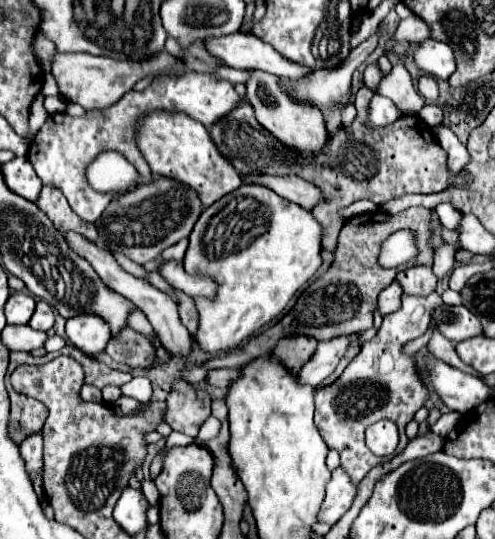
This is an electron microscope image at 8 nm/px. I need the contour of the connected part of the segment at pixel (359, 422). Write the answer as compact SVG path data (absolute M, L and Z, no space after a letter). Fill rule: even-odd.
M436 291L426 297L404 295L402 307L384 317L378 333L372 339L368 339L366 343L362 343L360 353L344 369L344 373L334 383L316 391L314 423L316 423L322 439L326 441L326 445L340 453L342 467L348 471L348 475L352 477L354 483L360 483L374 465L390 459L390 457L378 457L366 447L364 431L370 423L376 423L380 419L392 419L398 425L400 443L398 443L396 453L400 453L408 443L404 427L408 421L414 419L414 413L426 403L428 389L422 385L422 381L416 373L414 357L404 355L402 347L408 341L418 339L420 335L426 333L432 311L440 303L442 303L442 299Z

